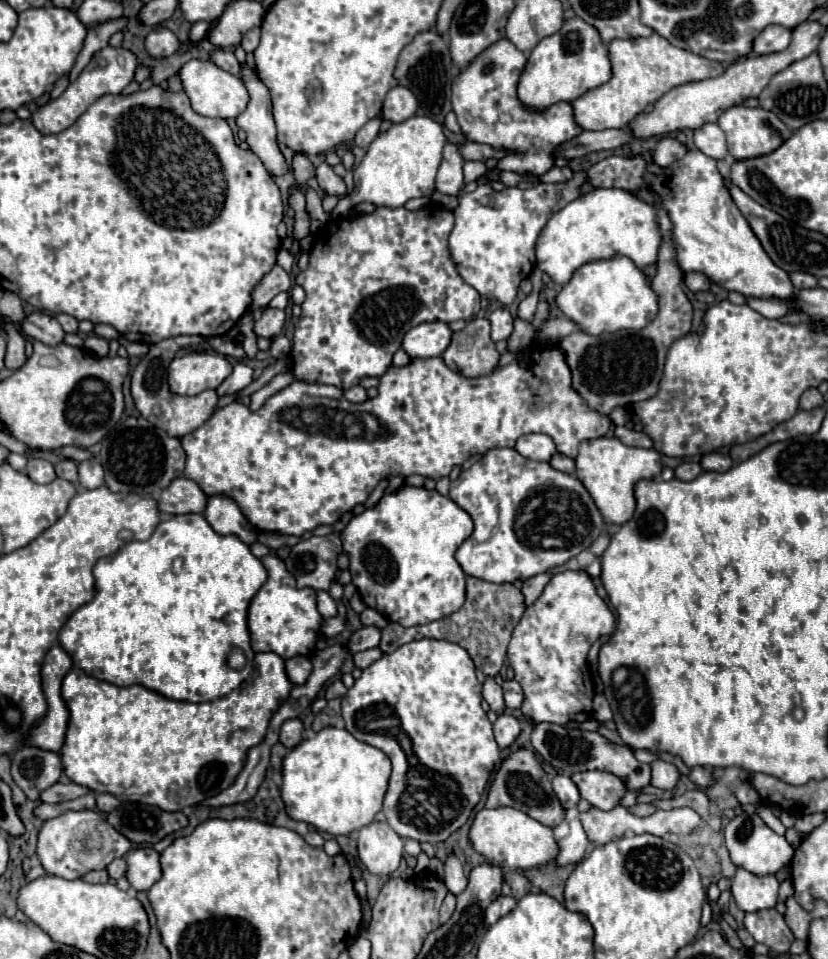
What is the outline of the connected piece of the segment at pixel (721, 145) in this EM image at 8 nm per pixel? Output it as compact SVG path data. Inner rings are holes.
M713 122L703 124L693 132L693 142L695 146L707 154L709 158L725 158L727 156L727 146L725 146L725 134L721 134L721 128Z

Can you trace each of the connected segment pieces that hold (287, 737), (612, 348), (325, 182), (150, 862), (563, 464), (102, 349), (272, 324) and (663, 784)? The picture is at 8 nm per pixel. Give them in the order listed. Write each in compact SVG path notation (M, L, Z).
M289 718L283 722L281 726L281 736L279 736L279 742L285 746L285 748L293 748L301 742L301 732L303 732L303 724L299 718Z
M659 208L659 226L663 234L657 272L651 278L651 288L659 296L659 314L641 330L621 330L615 334L601 334L597 338L583 334L581 330L565 336L559 344L555 344L571 370L571 386L573 390L589 404L591 410L601 416L609 416L609 412L617 406L631 406L641 400L649 400L657 394L659 382L663 378L663 366L669 346L687 336L691 330L693 304L683 292L683 270L677 266L677 246L673 240L673 222L665 208Z
M325 162L319 164L315 176L317 176L319 188L323 190L323 194L327 194L327 196L345 196L347 194L343 178L339 178L329 164L325 164Z
M135 848L127 854L127 880L133 890L149 890L159 878L159 854L153 848Z
M553 454L553 458L549 460L549 464L559 470L559 472L565 472L565 474L573 474L575 472L575 460L573 458L567 458L563 454Z
M95 334L85 340L85 348L87 348L91 354L99 356L99 358L105 358L105 356L109 354L109 342L107 342L105 338L95 336Z
M265 310L265 314L255 322L253 332L259 338L275 338L285 324L285 312L283 310Z
M657 760L651 764L651 770L653 770L653 778L651 778L651 784L661 788L661 790L673 790L677 780L679 780L679 770L675 768L675 764L671 762L663 762L663 760Z

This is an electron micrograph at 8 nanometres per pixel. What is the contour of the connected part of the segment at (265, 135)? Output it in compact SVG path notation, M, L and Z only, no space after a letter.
M247 64L241 66L239 78L243 80L247 92L249 92L249 104L247 104L247 108L235 118L235 120L237 120L237 126L239 126L241 130L245 130L249 148L261 158L261 162L265 164L265 168L269 170L269 174L273 174L273 176L283 174L283 172L287 170L287 166L285 166L285 158L281 156L279 146L277 146L277 140L275 140L275 134L277 134L277 132L275 132L273 116L271 116L271 96L269 96L269 90L267 90L267 86L257 78L257 74L253 72L253 68L249 68Z

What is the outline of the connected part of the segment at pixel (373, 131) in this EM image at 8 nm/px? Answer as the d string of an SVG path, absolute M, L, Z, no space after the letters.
M381 118L369 120L369 122L357 132L357 136L355 136L355 146L367 150L369 144L371 144L371 142L377 138L377 134L379 134L379 126L381 126Z

